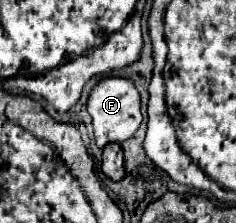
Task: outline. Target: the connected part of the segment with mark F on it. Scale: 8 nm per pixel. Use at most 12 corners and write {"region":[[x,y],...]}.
{"region":[[104,76],[88,96],[98,148],[142,122],[130,78]]}

